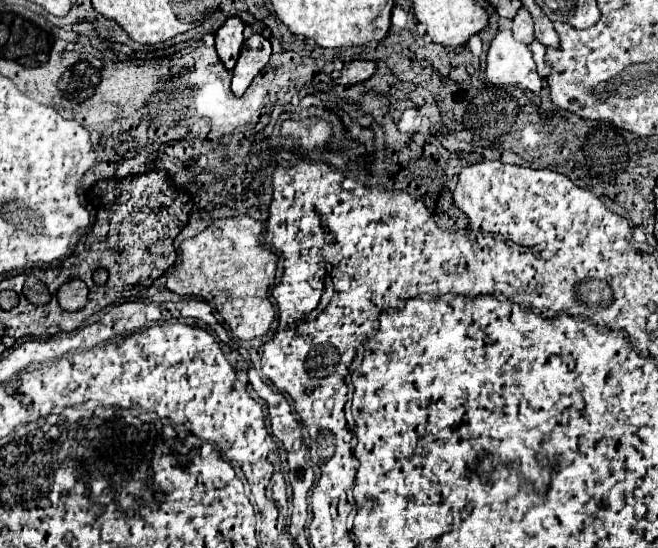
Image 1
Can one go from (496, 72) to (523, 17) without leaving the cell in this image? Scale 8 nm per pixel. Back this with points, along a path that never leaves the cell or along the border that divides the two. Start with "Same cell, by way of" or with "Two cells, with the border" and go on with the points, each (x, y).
Two cells, with the border (512, 30), (513, 37), (517, 41), (519, 41), (519, 43), (524, 43), (525, 45), (529, 46)

